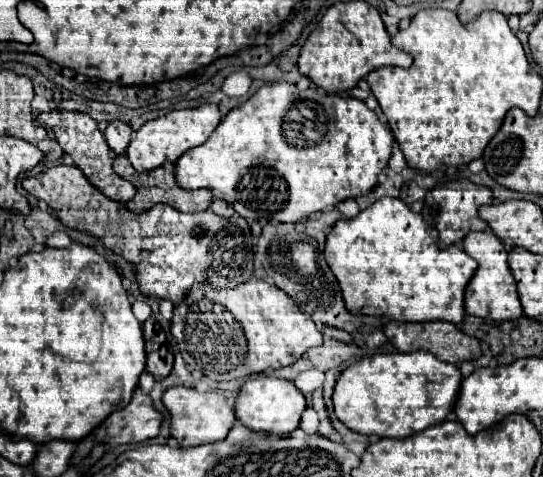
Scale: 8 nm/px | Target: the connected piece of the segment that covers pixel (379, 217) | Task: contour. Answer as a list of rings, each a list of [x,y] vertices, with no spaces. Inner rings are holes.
[[[382,197],[354,219],[340,219],[326,239],[324,257],[336,275],[346,307],[352,313],[386,315],[394,321],[450,321],[460,325],[464,317],[464,289],[478,263],[460,247],[438,247],[438,231],[420,213],[414,213],[402,199]]]

